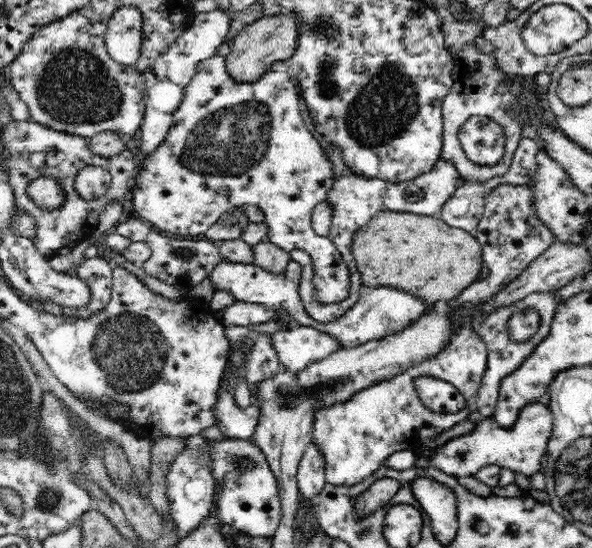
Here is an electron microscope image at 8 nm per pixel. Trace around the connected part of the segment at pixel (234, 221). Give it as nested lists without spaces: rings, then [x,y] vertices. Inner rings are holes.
[[[232,207],[219,216],[219,219],[204,234],[210,241],[239,239],[249,225],[249,218],[241,207]]]

